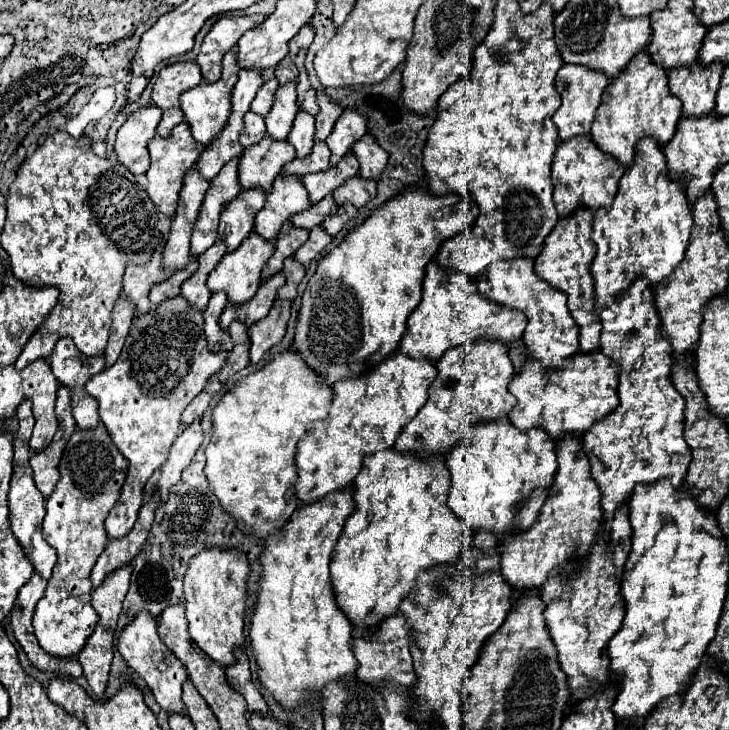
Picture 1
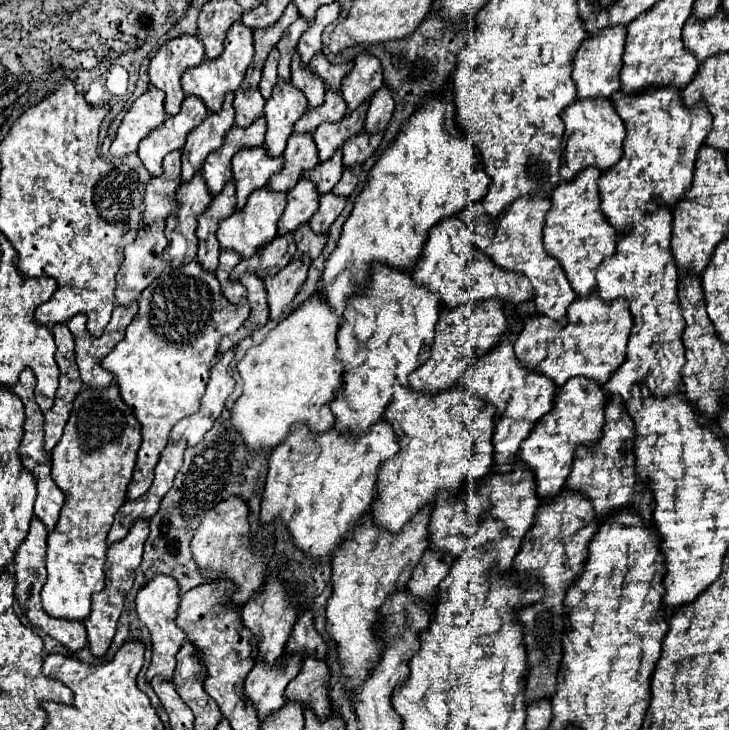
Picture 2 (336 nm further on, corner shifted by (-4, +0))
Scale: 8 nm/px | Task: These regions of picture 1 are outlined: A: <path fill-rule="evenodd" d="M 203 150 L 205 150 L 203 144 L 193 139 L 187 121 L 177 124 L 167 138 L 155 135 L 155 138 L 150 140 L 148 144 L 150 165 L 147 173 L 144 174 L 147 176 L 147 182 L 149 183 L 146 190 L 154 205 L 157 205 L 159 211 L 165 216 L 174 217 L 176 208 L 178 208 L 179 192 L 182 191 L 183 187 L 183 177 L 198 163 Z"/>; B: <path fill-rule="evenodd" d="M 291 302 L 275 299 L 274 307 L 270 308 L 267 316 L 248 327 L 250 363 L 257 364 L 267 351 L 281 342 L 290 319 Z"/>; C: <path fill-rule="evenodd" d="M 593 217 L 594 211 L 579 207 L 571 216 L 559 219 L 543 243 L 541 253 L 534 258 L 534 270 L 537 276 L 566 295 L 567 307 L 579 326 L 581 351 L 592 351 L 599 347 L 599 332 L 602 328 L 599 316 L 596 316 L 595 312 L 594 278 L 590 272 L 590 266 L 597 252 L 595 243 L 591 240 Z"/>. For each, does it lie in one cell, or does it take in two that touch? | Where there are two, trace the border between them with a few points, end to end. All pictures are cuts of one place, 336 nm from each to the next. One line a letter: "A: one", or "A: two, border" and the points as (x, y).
A: one
B: one
C: one

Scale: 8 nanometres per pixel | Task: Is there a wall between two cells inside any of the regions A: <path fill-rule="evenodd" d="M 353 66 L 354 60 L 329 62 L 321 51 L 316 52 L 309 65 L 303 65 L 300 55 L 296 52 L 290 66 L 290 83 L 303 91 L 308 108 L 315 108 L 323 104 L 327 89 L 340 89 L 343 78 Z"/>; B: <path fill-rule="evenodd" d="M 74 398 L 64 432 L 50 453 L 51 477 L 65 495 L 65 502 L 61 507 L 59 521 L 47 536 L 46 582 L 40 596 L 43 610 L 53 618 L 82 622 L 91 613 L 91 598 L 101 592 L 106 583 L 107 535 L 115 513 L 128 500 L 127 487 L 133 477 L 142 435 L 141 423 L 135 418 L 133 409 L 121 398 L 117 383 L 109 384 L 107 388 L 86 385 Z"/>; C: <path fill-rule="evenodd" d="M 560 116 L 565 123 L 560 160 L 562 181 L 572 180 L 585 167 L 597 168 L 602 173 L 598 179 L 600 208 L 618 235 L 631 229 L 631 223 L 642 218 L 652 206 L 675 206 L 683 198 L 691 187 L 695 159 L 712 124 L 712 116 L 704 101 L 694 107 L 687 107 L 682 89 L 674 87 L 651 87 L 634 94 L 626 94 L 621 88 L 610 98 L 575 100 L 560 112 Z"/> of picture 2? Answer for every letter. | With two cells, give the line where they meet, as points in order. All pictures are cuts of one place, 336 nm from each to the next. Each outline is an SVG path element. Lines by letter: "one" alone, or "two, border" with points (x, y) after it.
A: two, border (309, 65), (322, 79), (323, 84), (327, 88)
B: one
C: two, border (610, 98), (614, 110), (624, 124), (625, 134), (620, 157), (611, 167), (601, 172)

